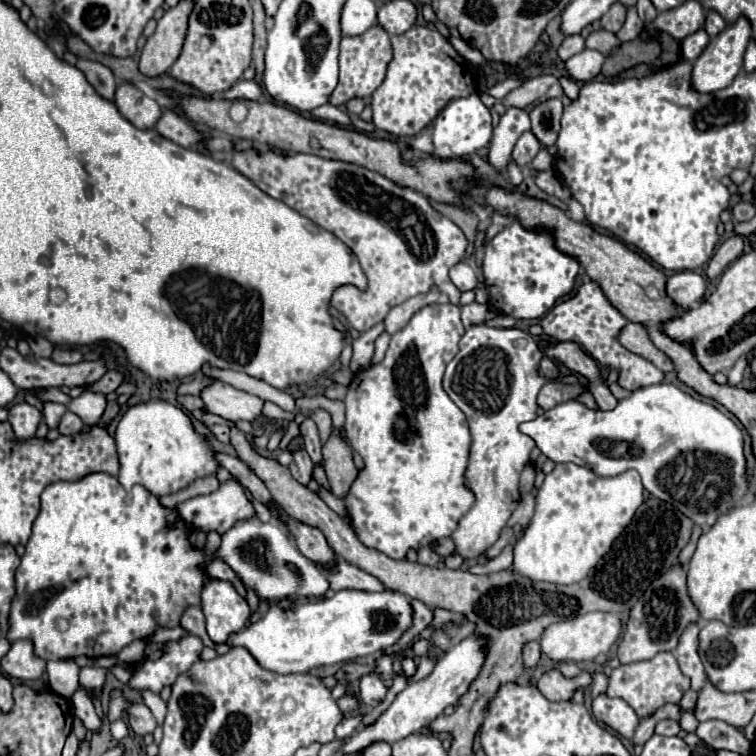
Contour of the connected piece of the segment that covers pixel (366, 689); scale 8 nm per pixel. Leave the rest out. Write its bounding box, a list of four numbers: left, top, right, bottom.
[359,672,387,708]

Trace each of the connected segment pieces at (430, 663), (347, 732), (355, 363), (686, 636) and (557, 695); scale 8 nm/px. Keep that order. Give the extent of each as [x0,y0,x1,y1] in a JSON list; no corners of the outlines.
[[407,656,435,684],[335,718,361,738],[351,322,383,372],[673,624,707,690],[539,670,591,702]]

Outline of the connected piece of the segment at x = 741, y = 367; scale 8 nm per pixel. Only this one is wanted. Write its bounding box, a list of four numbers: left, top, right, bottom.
[728,356,749,386]

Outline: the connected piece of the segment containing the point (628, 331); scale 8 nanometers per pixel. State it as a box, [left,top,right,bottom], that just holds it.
[619,322,675,372]

